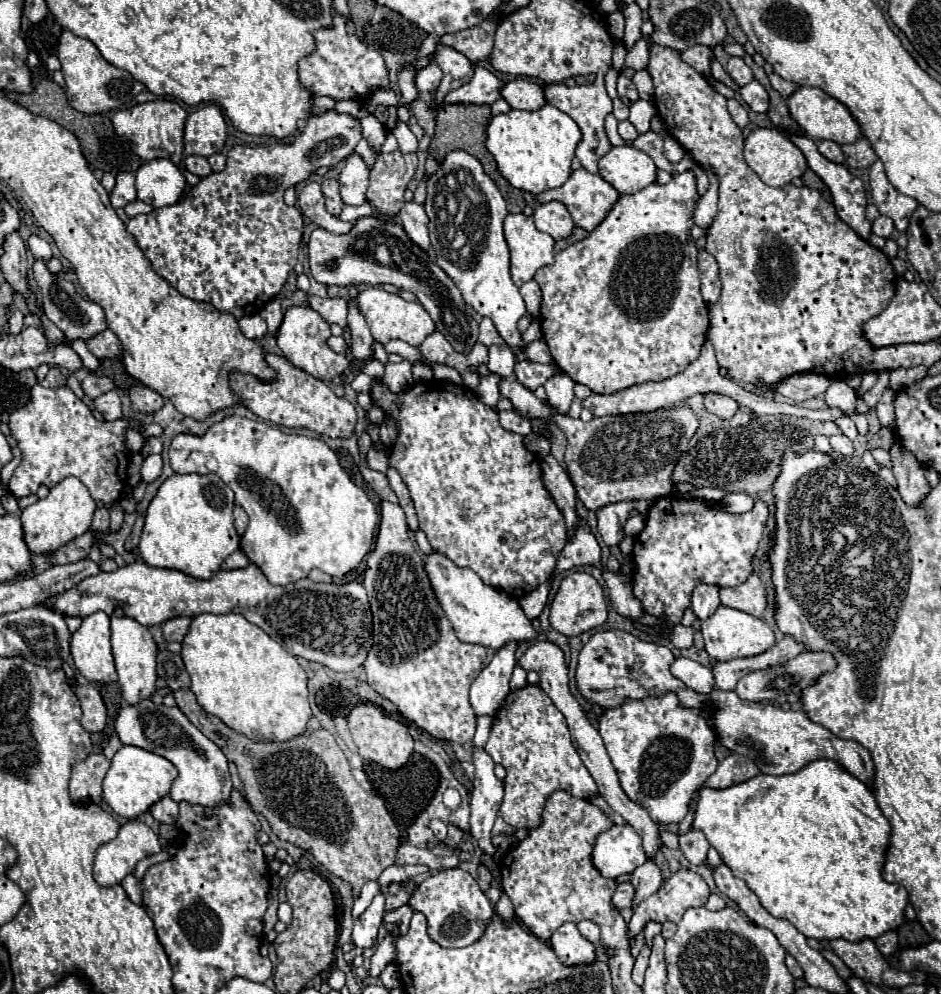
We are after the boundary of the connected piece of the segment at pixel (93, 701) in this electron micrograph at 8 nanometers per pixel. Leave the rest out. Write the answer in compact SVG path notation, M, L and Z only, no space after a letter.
M76 685L76 695L80 699L80 705L82 705L82 727L88 731L88 733L100 733L106 725L106 707L104 707L104 701L98 693L98 689L94 685Z

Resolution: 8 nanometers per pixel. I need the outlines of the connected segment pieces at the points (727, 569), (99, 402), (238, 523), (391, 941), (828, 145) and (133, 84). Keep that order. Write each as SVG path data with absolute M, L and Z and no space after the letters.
M656 499L632 551L636 563L634 595L648 613L664 617L670 627L680 623L684 609L690 607L692 589L696 585L710 583L718 587L736 587L748 579L766 519L768 505L762 501L748 513L732 515L718 505L698 499Z
M110 391L110 393L104 393L100 397L94 399L94 405L96 409L108 419L108 421L114 421L118 417L122 417L122 407L120 407L120 397L116 391Z
M236 507L236 509L234 509L234 527L236 527L236 531L242 535L242 533L246 531L246 525L248 525L248 515L246 515L246 511L244 511L242 507Z
M386 933L386 937L376 945L376 953L372 957L372 965L370 965L370 971L368 971L370 977L378 977L382 973L382 969L396 959L396 947L394 945L396 945L394 935Z
M820 141L820 143L818 143L818 151L820 151L826 159L830 159L830 161L834 161L834 163L844 163L844 153L842 153L840 145L834 143L834 141Z
M62 31L60 41L58 41L58 51L56 51L60 63L62 63L62 73L64 73L64 91L70 101L70 105L76 111L82 113L102 113L110 109L124 109L134 103L134 97L144 91L144 85L136 81L128 71L118 69L110 65L96 45L88 39L76 37L70 31Z

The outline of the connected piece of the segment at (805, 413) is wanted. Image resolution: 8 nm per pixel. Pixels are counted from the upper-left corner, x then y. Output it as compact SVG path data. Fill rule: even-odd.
M706 341L702 345L702 353L696 361L692 361L686 371L670 377L670 379L664 379L664 381L648 381L648 383L642 383L642 385L632 385L628 389L622 389L618 393L610 393L610 395L598 395L598 393L592 393L590 397L586 397L582 401L582 407L584 409L590 409L596 417L602 417L602 415L626 415L626 413L648 413L648 411L656 411L656 409L664 409L664 407L674 407L674 405L680 405L686 397L694 395L694 393L724 393L728 397L732 397L734 401L738 401L738 405L742 407L748 407L750 411L758 413L758 415L796 415L796 417L806 417L806 419L820 419L820 421L834 421L834 417L844 417L846 413L836 409L836 407L828 407L828 409L818 409L818 411L812 411L812 409L804 409L800 405L790 405L790 403L778 403L774 399L768 399L760 393L754 393L754 391L746 391L744 387L740 387L736 381L728 379L728 377L722 377L720 375L720 369L718 369L718 363L716 363L716 357L714 357L714 347L710 345L710 341Z

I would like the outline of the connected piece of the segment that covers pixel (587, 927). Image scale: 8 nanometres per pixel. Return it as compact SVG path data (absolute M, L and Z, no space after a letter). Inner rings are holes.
M580 921L576 927L578 927L578 931L580 931L590 943L594 943L596 947L600 947L600 927L598 927L596 923L592 923L592 921Z

